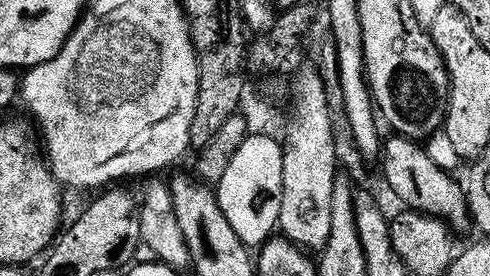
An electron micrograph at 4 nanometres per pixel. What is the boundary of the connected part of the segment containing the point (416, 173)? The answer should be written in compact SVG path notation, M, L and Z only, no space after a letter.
M391 134L390 140L380 147L382 159L382 175L390 186L390 191L409 210L422 211L425 215L435 215L437 219L445 219L451 228L459 229L468 223L466 192L463 184L457 183L455 176L449 171L442 171L432 161L421 142L405 139L402 135Z

